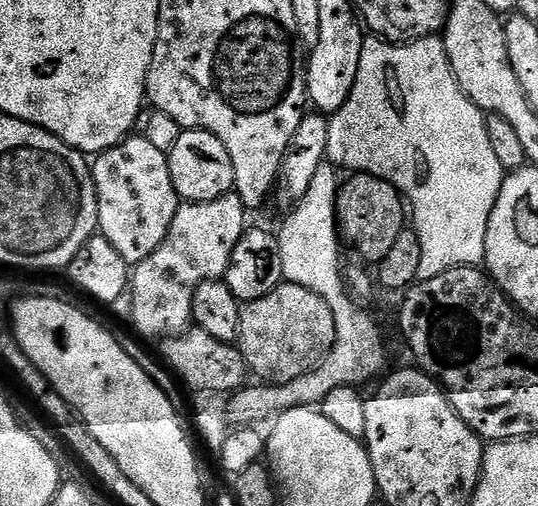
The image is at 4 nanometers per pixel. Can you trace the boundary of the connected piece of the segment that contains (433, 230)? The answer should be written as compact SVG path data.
M437 35L426 36L422 40L409 42L387 42L381 38L366 38L362 41L360 54L360 71L356 74L356 82L352 86L352 94L348 94L348 102L340 111L329 117L330 129L328 130L328 150L326 159L329 163L345 170L350 174L375 176L388 182L395 193L406 196L410 203L410 212L414 215L412 231L420 238L422 251L423 279L436 278L436 274L444 274L444 270L453 268L472 268L481 265L486 259L486 235L488 234L488 218L492 214L492 206L496 206L496 198L500 194L500 186L504 179L504 169L492 150L492 142L488 138L486 125L487 113L474 105L464 94L464 90L456 82L452 66L448 62L446 45Z

